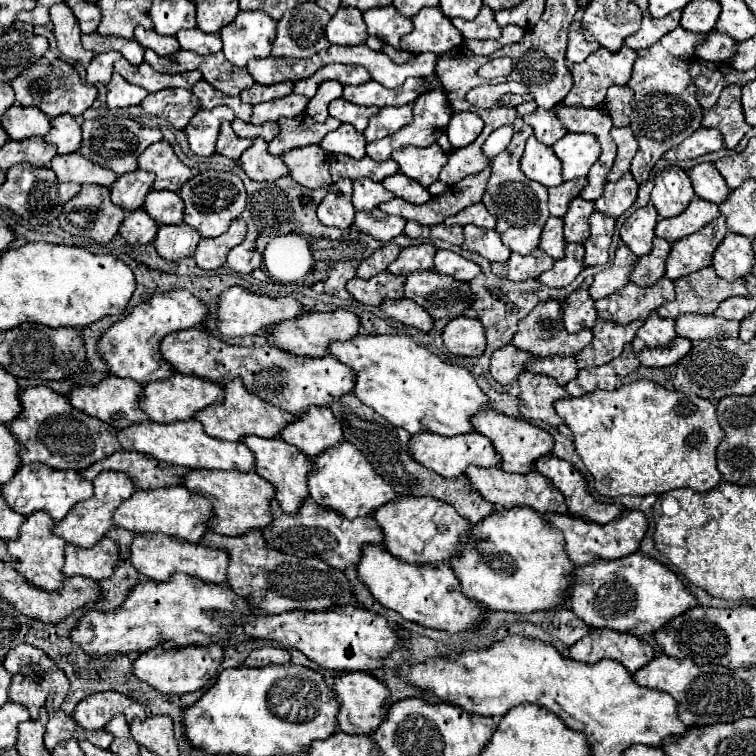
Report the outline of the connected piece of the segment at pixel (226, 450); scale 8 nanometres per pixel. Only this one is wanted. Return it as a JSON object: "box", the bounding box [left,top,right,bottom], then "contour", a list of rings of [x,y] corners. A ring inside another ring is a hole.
{"box":[118,420,256,472],"contour":[[[184,420],[176,424],[156,424],[144,422],[130,426],[118,432],[118,442],[124,450],[136,450],[146,456],[152,456],[160,462],[184,466],[184,468],[198,468],[198,470],[236,470],[236,472],[252,472],[256,468],[256,458],[252,450],[242,442],[224,442],[212,438],[204,432],[198,420]]]}

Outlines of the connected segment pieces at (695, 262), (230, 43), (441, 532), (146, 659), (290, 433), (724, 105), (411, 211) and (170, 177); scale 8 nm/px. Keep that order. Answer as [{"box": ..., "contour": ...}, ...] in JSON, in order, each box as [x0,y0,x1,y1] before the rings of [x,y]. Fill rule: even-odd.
[{"box":[666,216,726,280],"contour":[[[720,216],[718,220],[710,222],[704,230],[674,242],[666,260],[666,276],[670,280],[678,280],[680,276],[710,266],[714,250],[726,234],[726,222],[724,216]]]},{"box":[220,12,276,68],"contour":[[[238,12],[238,16],[220,30],[222,42],[224,42],[224,56],[230,64],[244,68],[250,58],[268,58],[272,50],[272,40],[276,38],[276,22],[266,16],[264,12]]]},{"box":[372,496,472,566],"contour":[[[400,496],[396,502],[390,502],[378,508],[372,518],[380,524],[386,536],[384,548],[392,556],[418,566],[450,562],[460,552],[458,550],[460,538],[464,538],[472,530],[470,520],[464,520],[450,504],[444,504],[434,498],[426,498],[426,496],[422,498]],[[436,514],[438,518],[434,518]]]},{"box":[134,646,220,694],"contour":[[[156,646],[152,648],[152,652],[140,654],[140,658],[134,662],[134,674],[142,682],[164,694],[188,694],[204,688],[210,682],[210,678],[216,676],[220,660],[220,646],[186,646],[176,650],[164,650],[162,646]]]},{"box":[280,406,344,458],"contour":[[[328,406],[310,408],[306,414],[300,416],[300,420],[286,426],[280,432],[280,438],[296,446],[308,458],[316,458],[328,448],[334,448],[344,442],[344,436],[340,432],[340,422],[336,420],[336,416]]]},{"box":[702,84,750,148],"contour":[[[732,84],[724,88],[720,94],[720,100],[704,110],[702,126],[706,128],[718,128],[724,136],[724,146],[726,148],[736,148],[736,144],[742,140],[742,136],[750,130],[750,124],[744,120],[742,104],[740,104],[740,86]]]},{"box":[378,168,490,226],"contour":[[[484,168],[480,174],[468,176],[468,178],[460,180],[460,184],[446,188],[446,192],[442,196],[432,198],[426,204],[416,206],[402,198],[392,198],[392,200],[380,204],[378,208],[386,214],[402,216],[402,218],[414,220],[422,226],[436,226],[436,224],[442,224],[442,220],[446,216],[454,216],[460,210],[464,210],[466,206],[480,202],[482,194],[486,190],[488,178],[490,178],[490,168]]]},{"box":[138,140,194,190],"contour":[[[160,140],[152,146],[148,146],[140,156],[138,156],[138,166],[142,170],[154,172],[154,188],[156,190],[180,190],[184,182],[188,182],[194,172],[180,162],[180,158],[174,154],[172,146],[166,140]]]}]

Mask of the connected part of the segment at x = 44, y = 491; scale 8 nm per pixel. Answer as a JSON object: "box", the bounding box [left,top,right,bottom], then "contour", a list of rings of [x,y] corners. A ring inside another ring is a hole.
{"box":[2,464,94,522],"contour":[[[24,464],[18,468],[18,472],[8,484],[2,484],[2,492],[6,502],[18,514],[28,516],[32,512],[42,510],[42,512],[48,512],[58,522],[70,512],[70,508],[76,502],[88,500],[94,494],[94,488],[92,488],[92,482],[80,478],[78,472],[74,470],[54,470],[54,468],[48,468],[46,464]]]}

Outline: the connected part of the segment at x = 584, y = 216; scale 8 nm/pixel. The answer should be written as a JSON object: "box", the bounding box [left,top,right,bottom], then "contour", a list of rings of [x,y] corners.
{"box":[564,198,594,244],"contour":[[[574,198],[570,202],[570,208],[566,212],[564,220],[564,238],[566,242],[580,242],[584,244],[584,240],[590,236],[590,228],[588,228],[588,218],[594,212],[594,202],[588,202],[584,198]]]}

